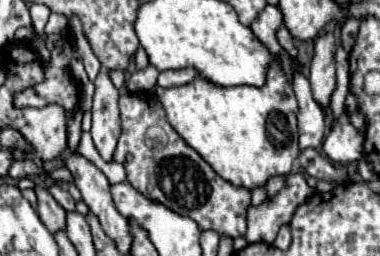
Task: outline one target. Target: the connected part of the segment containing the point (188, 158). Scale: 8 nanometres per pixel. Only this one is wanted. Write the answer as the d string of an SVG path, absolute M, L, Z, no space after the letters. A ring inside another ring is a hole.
M152 94L120 96L122 136L114 160L126 168L128 182L152 202L168 206L172 212L192 218L200 230L216 230L232 238L246 234L246 212L250 208L250 190L236 188L222 180L202 156L192 150L170 126L166 112Z

